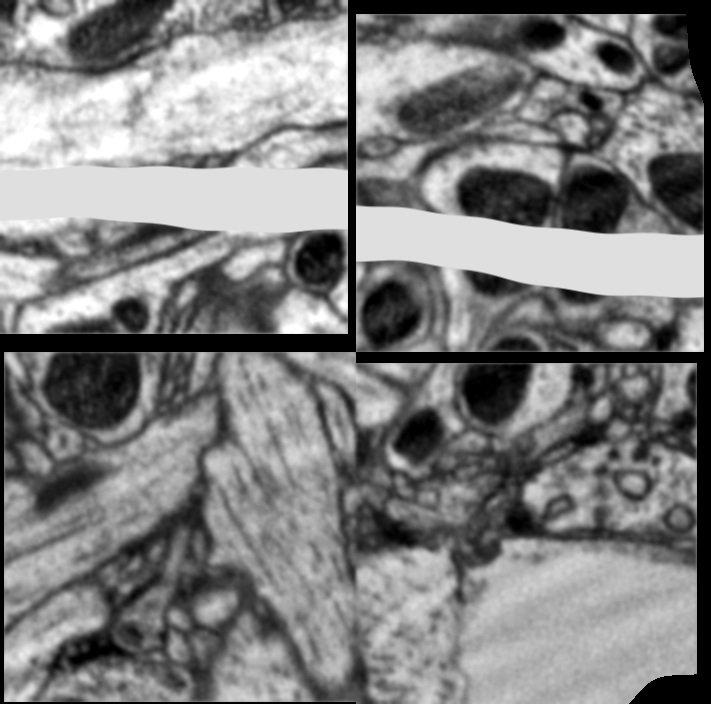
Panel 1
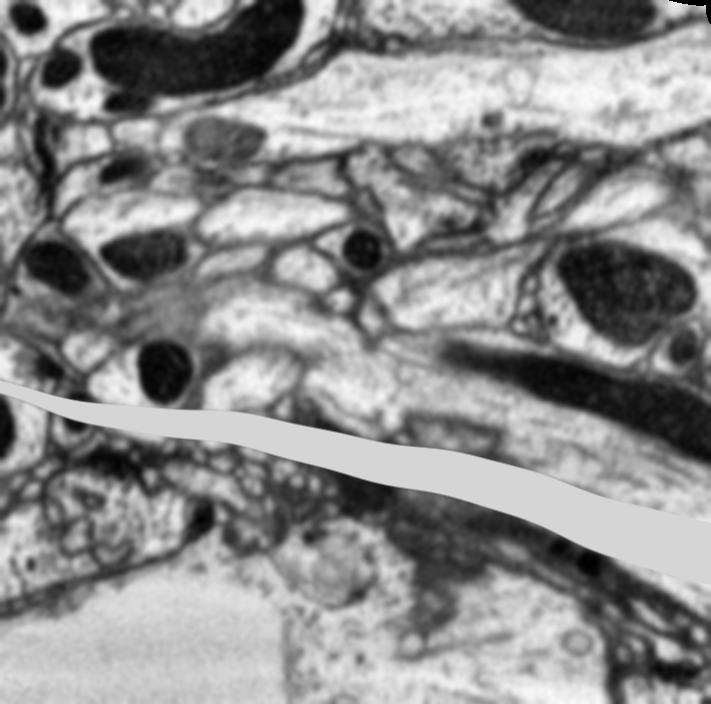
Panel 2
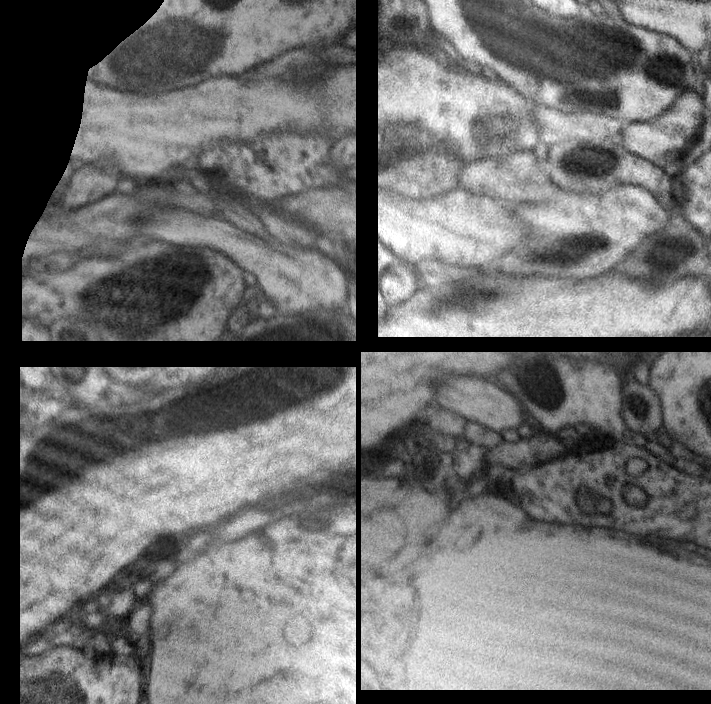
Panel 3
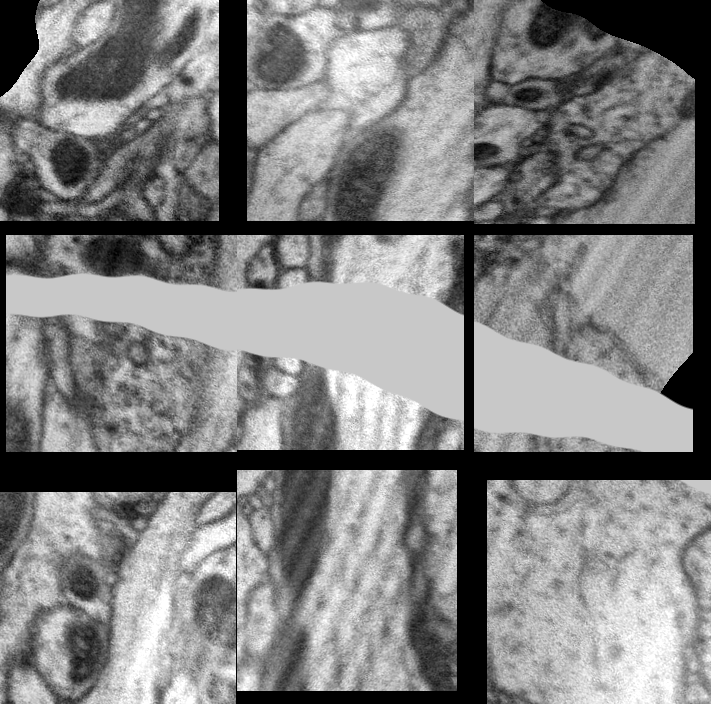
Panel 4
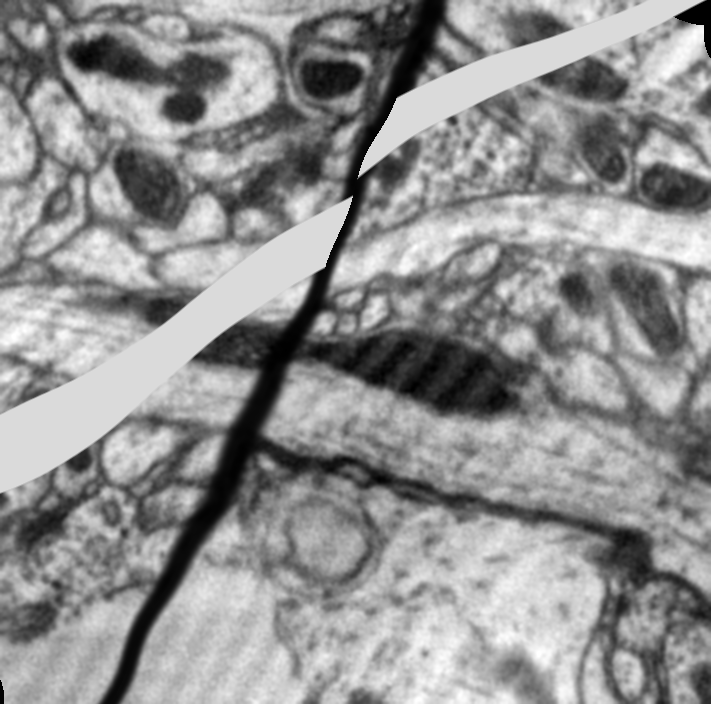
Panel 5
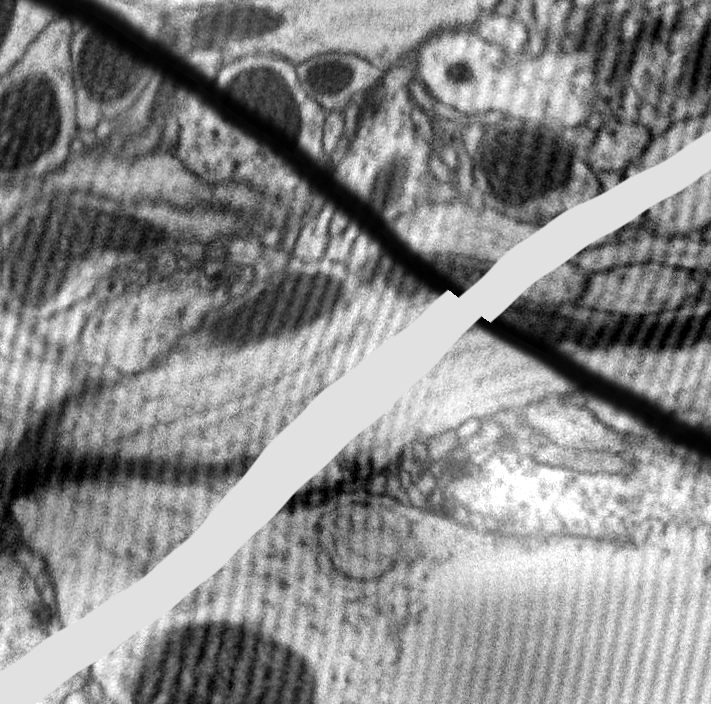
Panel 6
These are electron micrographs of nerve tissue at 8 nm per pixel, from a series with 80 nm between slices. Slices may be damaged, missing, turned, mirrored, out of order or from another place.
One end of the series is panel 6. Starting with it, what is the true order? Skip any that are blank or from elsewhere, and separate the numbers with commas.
6, 5, 4, 3, 2, 1

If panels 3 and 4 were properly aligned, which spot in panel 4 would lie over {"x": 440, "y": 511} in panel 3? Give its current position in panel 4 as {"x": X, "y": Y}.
{"x": 535, "y": 260}

